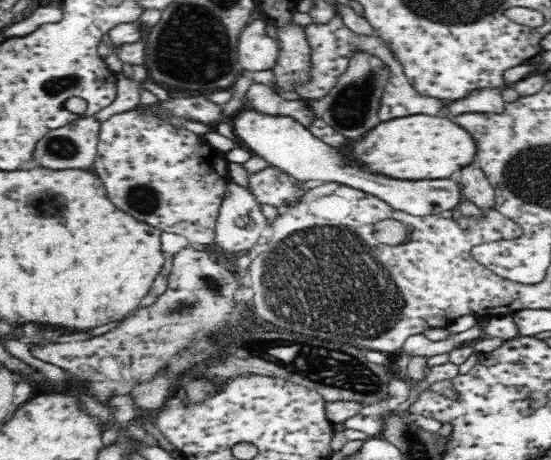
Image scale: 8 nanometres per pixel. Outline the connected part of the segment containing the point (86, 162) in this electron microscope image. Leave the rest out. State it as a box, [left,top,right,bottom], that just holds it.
[32,115,102,170]

